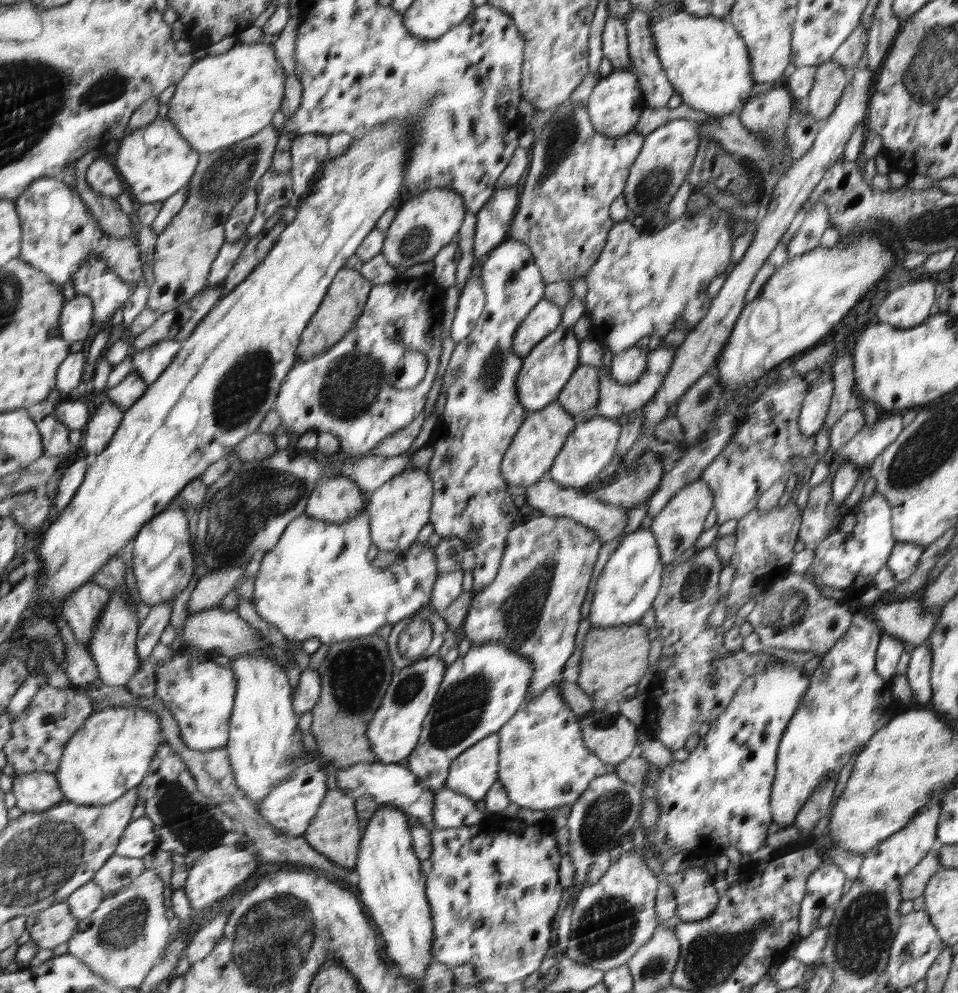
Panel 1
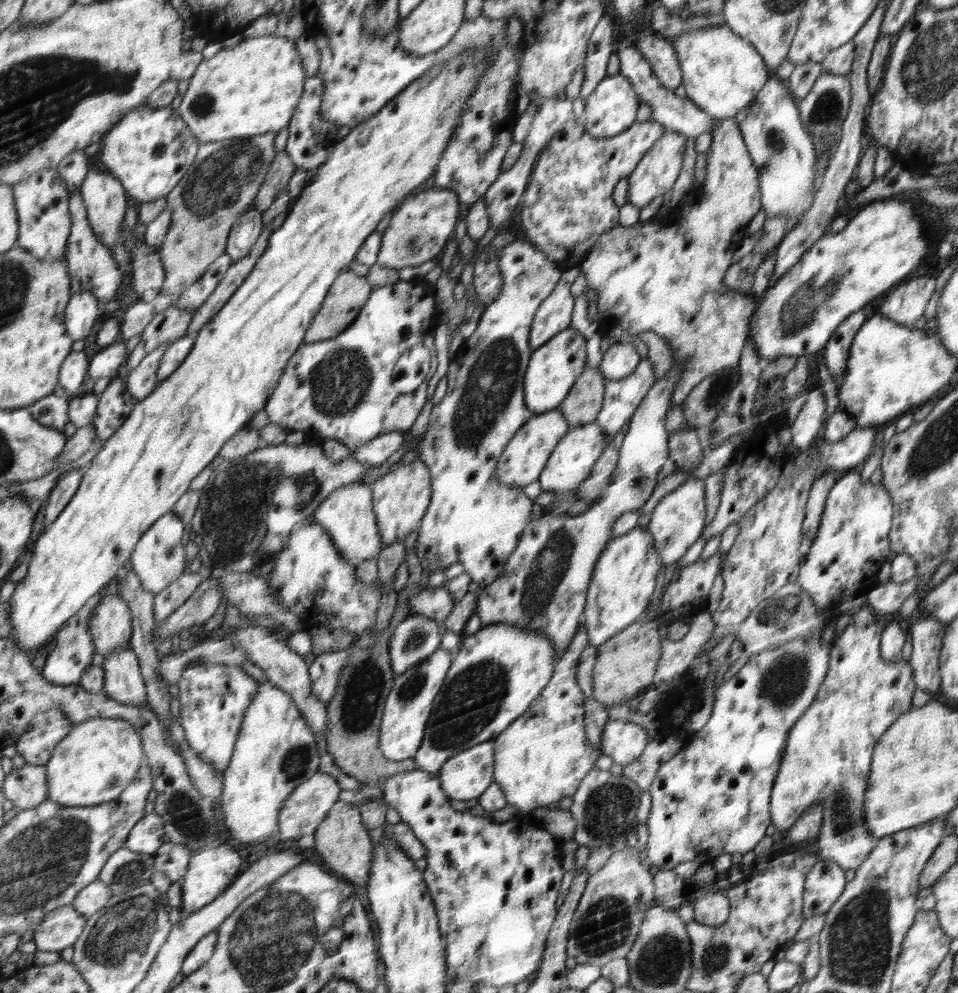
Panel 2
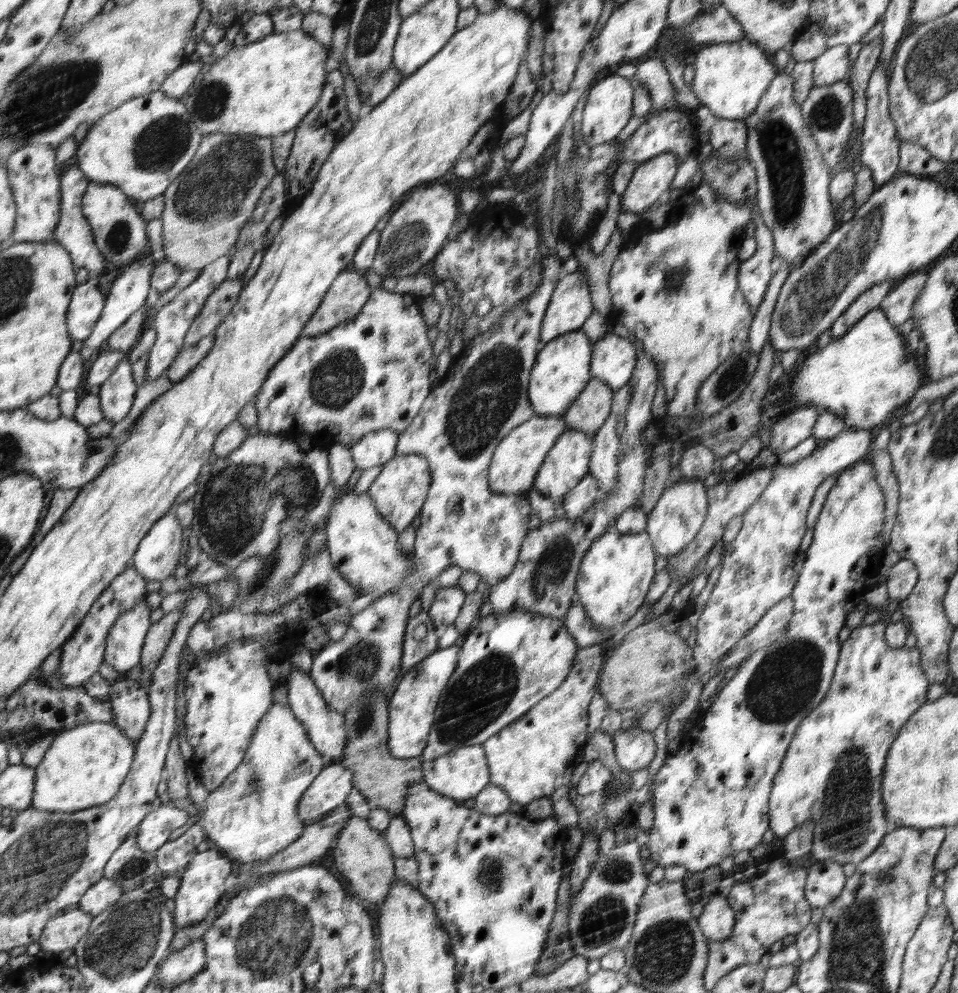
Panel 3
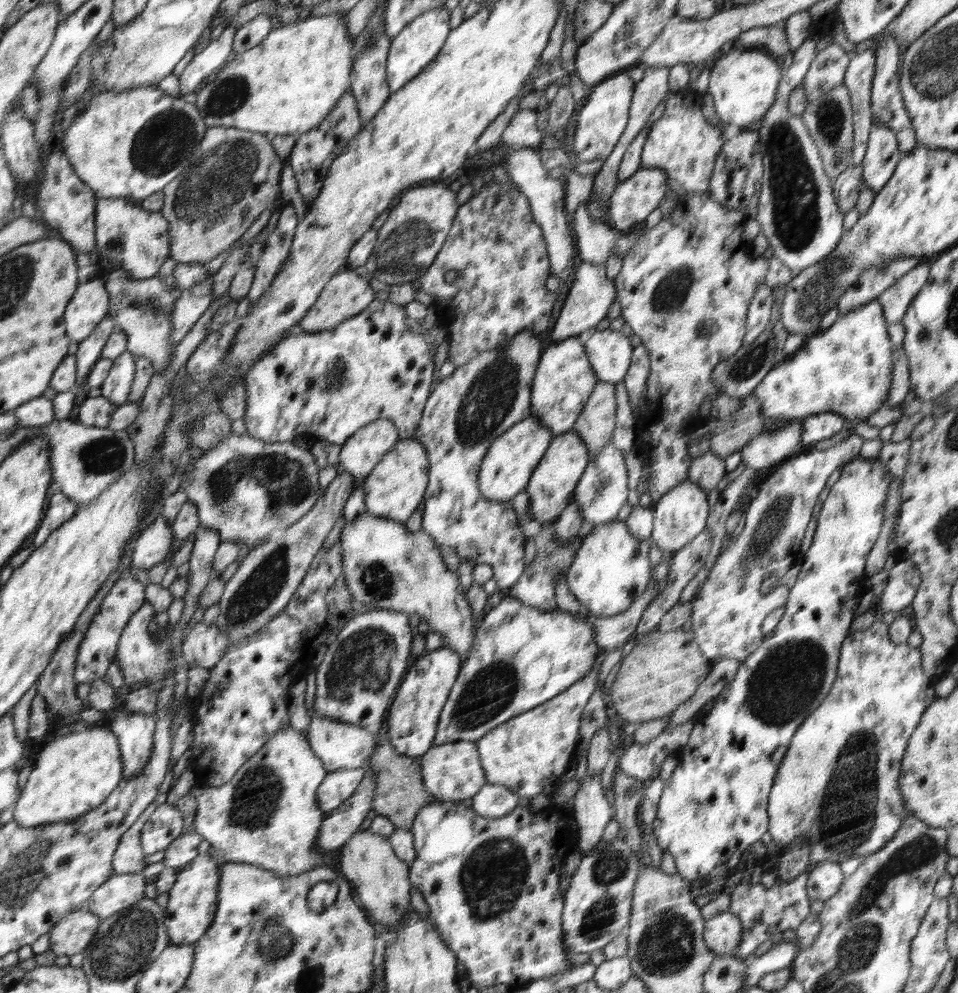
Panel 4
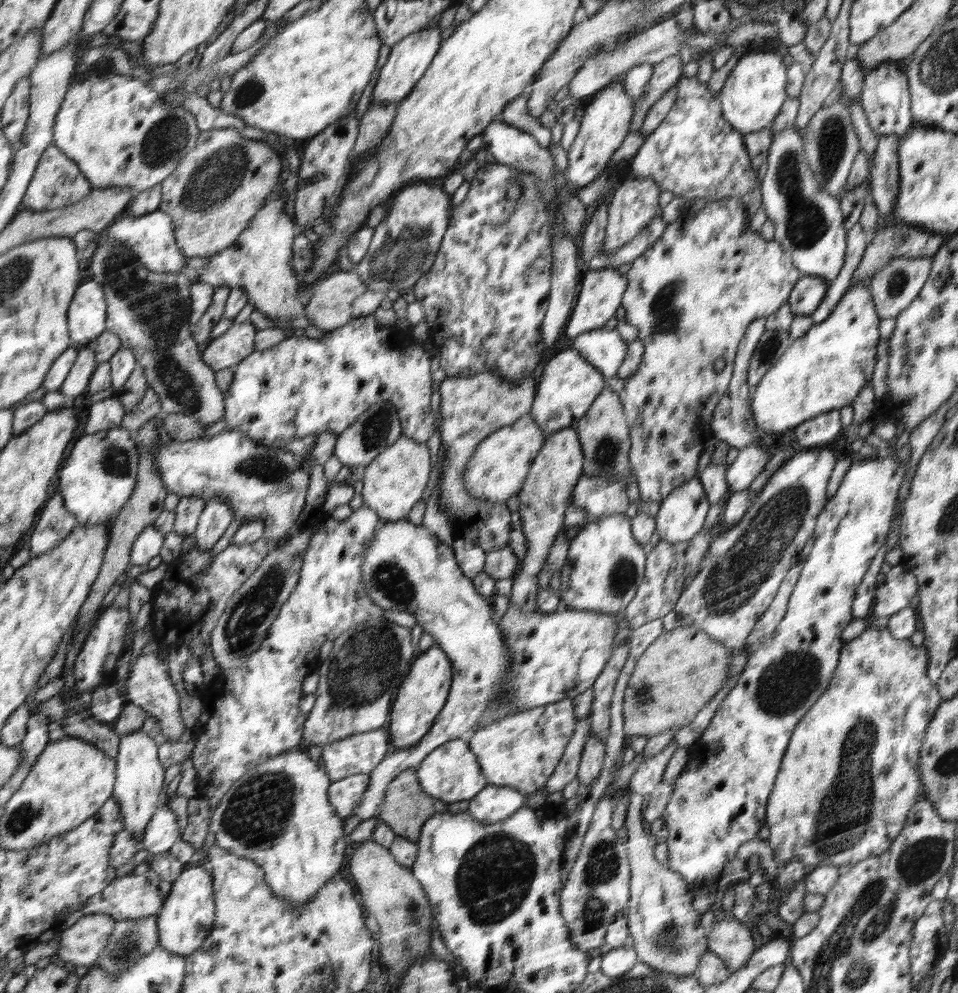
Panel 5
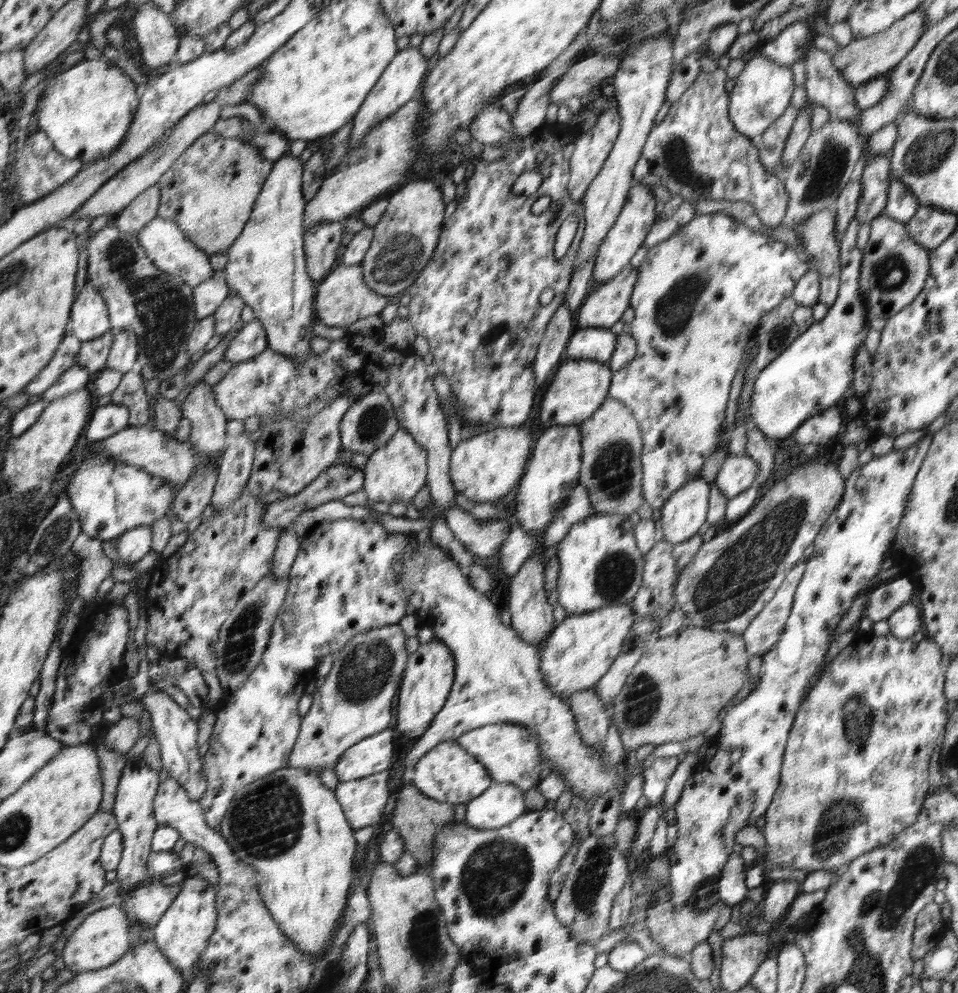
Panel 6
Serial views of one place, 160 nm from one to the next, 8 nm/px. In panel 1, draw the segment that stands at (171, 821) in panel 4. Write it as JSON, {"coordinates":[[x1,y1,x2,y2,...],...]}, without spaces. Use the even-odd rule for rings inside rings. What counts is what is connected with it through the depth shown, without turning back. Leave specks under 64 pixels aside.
{"coordinates":[[145,815,134,822,122,834,116,853,129,858,140,858,156,850,156,835,154,823]]}

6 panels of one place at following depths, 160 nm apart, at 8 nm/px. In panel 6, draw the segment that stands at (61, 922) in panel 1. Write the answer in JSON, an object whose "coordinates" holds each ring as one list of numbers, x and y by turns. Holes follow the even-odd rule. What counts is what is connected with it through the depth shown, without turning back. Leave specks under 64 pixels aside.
{"coordinates":[[118,904,90,914,68,941,62,954,61,965,76,973,98,970,113,965,130,950,129,926,129,918]]}

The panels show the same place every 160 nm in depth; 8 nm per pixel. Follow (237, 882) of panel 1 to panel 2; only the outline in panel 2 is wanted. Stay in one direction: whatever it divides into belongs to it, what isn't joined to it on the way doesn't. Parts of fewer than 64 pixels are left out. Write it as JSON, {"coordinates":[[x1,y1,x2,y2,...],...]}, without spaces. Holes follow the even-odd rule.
{"coordinates":[[223,844,205,849,198,852,196,856,192,856,186,874,180,880,182,883,181,919,190,917,190,915,208,905,209,902,216,900,236,880,238,872,240,872,240,854,232,846]]}

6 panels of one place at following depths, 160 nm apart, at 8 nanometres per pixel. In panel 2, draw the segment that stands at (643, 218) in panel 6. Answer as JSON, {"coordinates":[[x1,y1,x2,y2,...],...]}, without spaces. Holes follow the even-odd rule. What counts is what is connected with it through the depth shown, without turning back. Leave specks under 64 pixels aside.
{"coordinates":[[666,130,666,134,656,142,652,149,642,157,640,164,633,170,627,179,629,180,627,202,636,206,636,208,644,208,652,203,654,198,663,196,664,192,668,192,676,178,678,172,683,165,683,154,685,151,686,136,681,135,677,131]]}

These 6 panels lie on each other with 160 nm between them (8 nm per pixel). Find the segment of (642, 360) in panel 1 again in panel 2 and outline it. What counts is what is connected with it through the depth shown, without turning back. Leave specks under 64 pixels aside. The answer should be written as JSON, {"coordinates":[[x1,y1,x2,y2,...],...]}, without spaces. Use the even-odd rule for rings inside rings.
{"coordinates":[[614,343,603,354,598,370,606,381,620,381,636,371,638,362,640,362,640,354,632,344]]}

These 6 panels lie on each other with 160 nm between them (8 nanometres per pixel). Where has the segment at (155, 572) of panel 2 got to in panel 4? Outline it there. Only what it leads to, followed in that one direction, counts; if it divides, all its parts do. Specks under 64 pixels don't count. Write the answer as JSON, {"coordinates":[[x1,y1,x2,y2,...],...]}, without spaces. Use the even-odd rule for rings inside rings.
{"coordinates":[[159,516,140,531,135,540,130,564,140,570,149,570,156,564,160,564,166,558,166,554,172,552,173,539,173,529,170,522]]}

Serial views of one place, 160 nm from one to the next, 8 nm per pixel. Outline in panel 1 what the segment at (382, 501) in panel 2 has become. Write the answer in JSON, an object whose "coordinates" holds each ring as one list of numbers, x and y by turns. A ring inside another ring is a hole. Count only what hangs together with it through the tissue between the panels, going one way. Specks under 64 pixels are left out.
{"coordinates":[[409,468,404,473,385,482,369,496,367,513,370,514,370,530,373,531,373,543,380,551,402,551,414,544,418,532,428,524,430,502,432,500,432,481,426,471]]}

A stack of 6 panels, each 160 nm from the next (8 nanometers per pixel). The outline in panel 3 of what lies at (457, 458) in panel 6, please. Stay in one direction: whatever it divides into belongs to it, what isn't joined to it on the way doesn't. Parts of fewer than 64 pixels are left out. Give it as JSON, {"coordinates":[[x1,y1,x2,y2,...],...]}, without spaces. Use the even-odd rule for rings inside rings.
{"coordinates":[[534,414,530,422,517,426,514,434,498,446,498,454,494,455,494,466,489,466,489,485,494,486,494,492,500,495,524,493,534,484,536,473,544,459,562,432,566,430,562,417]]}

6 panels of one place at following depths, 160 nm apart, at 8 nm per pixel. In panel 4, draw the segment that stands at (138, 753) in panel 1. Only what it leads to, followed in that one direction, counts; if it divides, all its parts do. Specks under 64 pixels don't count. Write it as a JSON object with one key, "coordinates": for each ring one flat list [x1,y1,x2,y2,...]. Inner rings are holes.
{"coordinates":[[98,723,81,731,51,738,36,757,20,803,13,809,22,828,43,829,58,822,72,822,103,805,124,779,124,760,117,735]]}

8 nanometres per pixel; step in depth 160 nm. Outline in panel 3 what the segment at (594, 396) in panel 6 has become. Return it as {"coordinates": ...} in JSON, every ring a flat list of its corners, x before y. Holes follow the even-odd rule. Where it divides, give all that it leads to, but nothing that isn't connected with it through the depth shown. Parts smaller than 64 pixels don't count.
{"coordinates":[[582,331,567,333,551,341,540,351,529,378,529,401,538,415,564,417,570,404,592,376,593,345]]}

